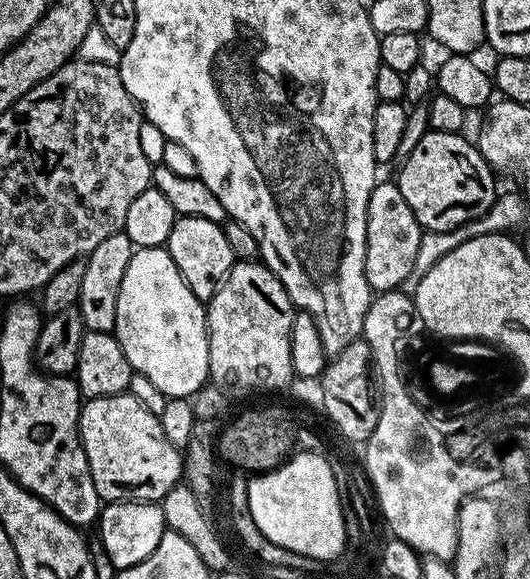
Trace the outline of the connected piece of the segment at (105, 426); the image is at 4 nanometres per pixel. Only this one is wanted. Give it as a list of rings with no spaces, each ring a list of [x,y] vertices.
[[[101,396],[95,400],[86,400],[78,413],[78,437],[82,440],[82,449],[88,458],[92,470],[92,482],[96,486],[99,501],[144,500],[160,502],[172,486],[183,479],[183,453],[160,430],[158,416],[152,414],[135,396]]]

